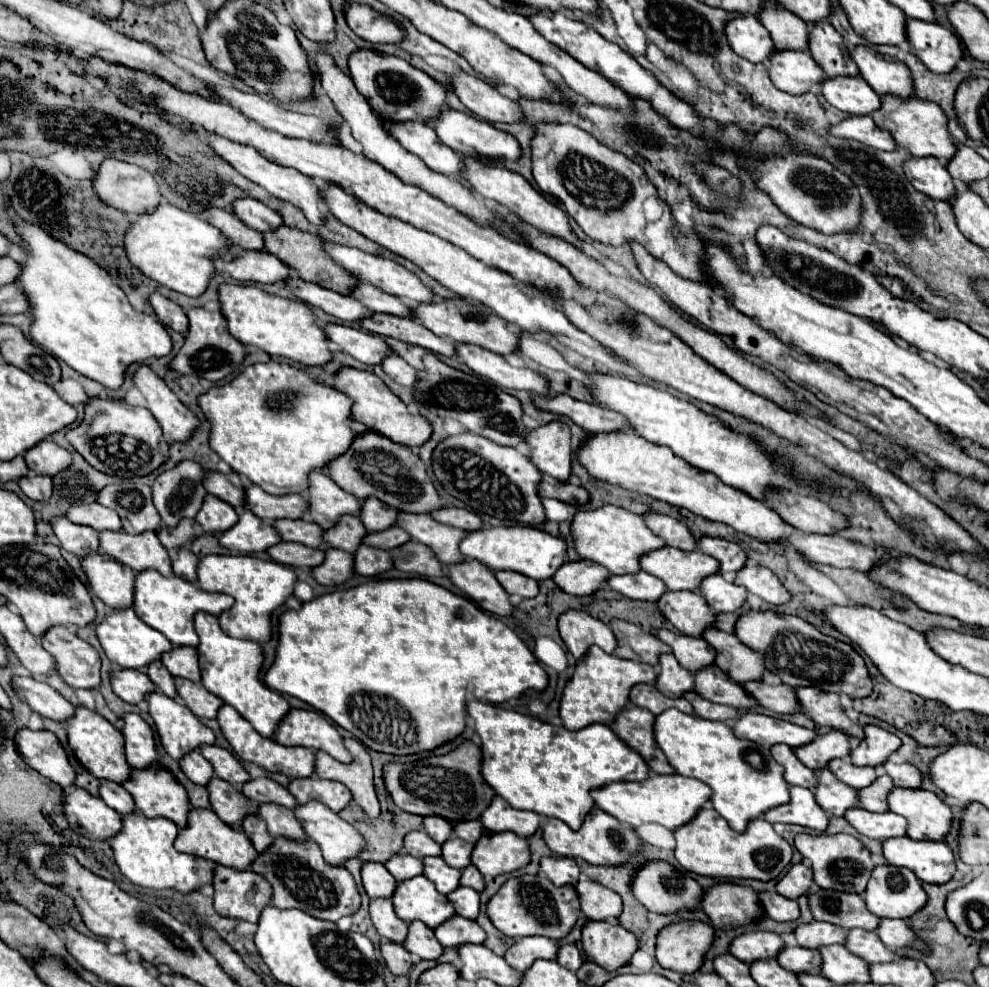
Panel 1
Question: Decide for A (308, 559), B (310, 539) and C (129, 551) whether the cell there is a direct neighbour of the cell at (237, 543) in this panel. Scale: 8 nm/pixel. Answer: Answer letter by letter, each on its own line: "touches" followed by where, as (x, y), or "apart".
A: touches (274, 544)
B: touches (277, 530)
C: apart

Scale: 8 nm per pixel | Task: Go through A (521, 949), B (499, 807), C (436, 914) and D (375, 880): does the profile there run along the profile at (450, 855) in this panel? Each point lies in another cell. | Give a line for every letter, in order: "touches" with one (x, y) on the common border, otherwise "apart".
A: apart
B: apart
C: apart
D: apart

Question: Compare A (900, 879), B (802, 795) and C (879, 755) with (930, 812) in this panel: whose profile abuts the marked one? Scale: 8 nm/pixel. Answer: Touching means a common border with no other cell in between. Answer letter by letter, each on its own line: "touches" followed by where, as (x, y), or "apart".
A: apart
B: apart
C: apart

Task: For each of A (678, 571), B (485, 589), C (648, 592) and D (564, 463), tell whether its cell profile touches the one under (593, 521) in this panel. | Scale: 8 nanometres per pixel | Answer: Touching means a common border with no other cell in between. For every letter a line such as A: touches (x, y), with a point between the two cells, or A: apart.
A: touches (647, 555)
B: apart
C: touches (626, 575)
D: apart

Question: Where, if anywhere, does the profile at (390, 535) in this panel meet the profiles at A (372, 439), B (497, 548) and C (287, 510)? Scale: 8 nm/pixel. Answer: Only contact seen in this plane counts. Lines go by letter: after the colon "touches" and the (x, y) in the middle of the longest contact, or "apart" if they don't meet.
A: apart
B: apart
C: apart

